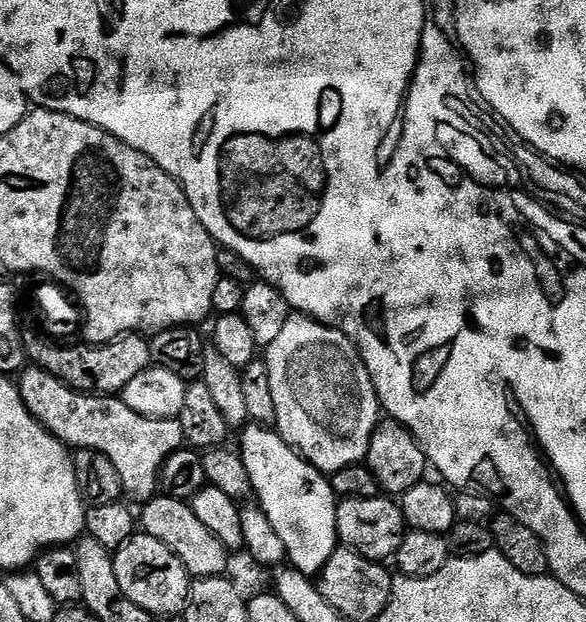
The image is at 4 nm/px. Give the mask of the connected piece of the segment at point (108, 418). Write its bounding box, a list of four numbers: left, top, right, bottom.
[16,364,184,504]

